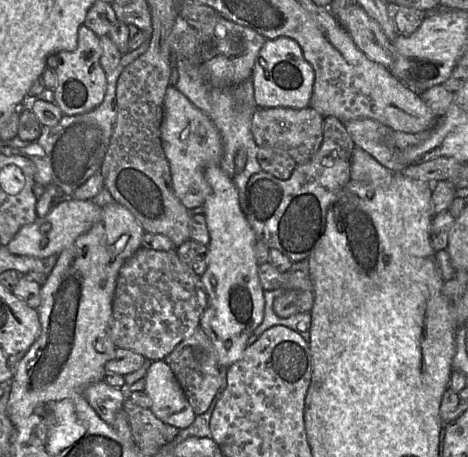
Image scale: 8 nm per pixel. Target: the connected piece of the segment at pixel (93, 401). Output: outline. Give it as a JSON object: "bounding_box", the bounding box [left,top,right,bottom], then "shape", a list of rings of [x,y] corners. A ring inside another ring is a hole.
{"bounding_box":[84,380,126,426],"shape":[[[100,380],[85,389],[84,397],[98,416],[112,426],[117,412],[123,408],[126,393],[125,388],[115,388]]]}

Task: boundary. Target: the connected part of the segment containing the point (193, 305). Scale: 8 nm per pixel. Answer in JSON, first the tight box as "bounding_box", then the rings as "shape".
{"bounding_box":[110,248,205,361],"shape":[[[139,248],[121,267],[113,299],[110,337],[117,348],[128,349],[150,361],[163,360],[174,348],[200,327],[205,308],[201,278],[181,260],[177,250]]]}

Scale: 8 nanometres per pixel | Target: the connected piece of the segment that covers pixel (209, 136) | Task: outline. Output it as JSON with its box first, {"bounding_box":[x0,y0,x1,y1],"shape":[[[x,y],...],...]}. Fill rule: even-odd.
{"bounding_box":[161,86,223,210],"shape":[[[174,86],[167,88],[164,97],[161,142],[169,162],[175,195],[189,210],[202,207],[212,191],[204,171],[210,165],[220,165],[223,155],[221,136],[211,119]]]}

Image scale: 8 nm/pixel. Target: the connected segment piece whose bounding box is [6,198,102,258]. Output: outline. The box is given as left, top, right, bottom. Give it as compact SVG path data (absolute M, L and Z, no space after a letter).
M66 198L46 216L37 218L33 223L22 227L6 248L16 256L47 258L54 254L59 255L65 248L73 244L80 235L88 232L99 221L101 209L91 200Z

